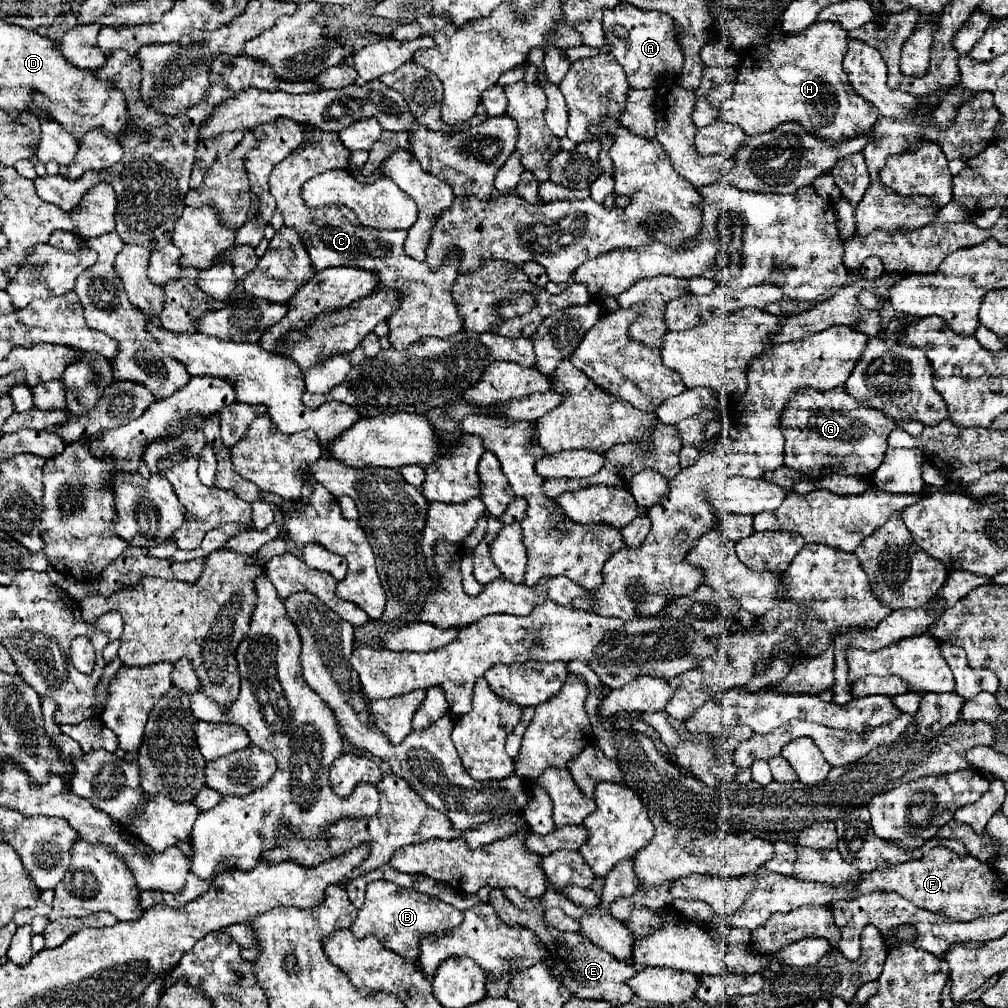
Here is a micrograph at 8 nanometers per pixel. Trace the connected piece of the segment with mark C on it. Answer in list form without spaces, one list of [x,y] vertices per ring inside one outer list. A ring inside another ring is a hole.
[[[307,126],[305,128],[305,134],[303,134],[303,148],[291,152],[273,172],[271,172],[271,182],[269,182],[269,190],[271,194],[275,196],[277,200],[277,208],[279,212],[283,214],[283,220],[285,220],[285,226],[297,230],[297,234],[301,236],[303,240],[303,246],[311,258],[311,264],[317,272],[325,270],[325,268],[333,268],[333,266],[351,266],[351,268],[361,268],[361,270],[369,270],[377,276],[381,276],[381,288],[387,288],[387,290],[395,290],[401,294],[401,314],[393,314],[387,324],[389,324],[389,342],[395,350],[405,350],[407,346],[411,346],[413,342],[425,338],[425,336],[437,336],[437,338],[447,338],[451,334],[457,334],[461,328],[463,328],[463,318],[459,316],[457,312],[457,304],[453,300],[453,284],[455,284],[455,278],[457,278],[457,268],[459,268],[459,252],[455,250],[437,270],[431,270],[425,262],[419,262],[419,260],[413,260],[413,258],[407,258],[407,254],[403,252],[403,232],[387,232],[387,230],[371,230],[367,226],[363,226],[357,218],[355,218],[355,212],[349,210],[347,206],[341,206],[341,204],[327,204],[327,206],[319,206],[319,208],[307,208],[307,204],[303,202],[301,198],[301,188],[303,184],[313,178],[313,176],[319,176],[327,170],[351,170],[351,164],[349,164],[349,156],[351,156],[351,150],[347,150],[343,146],[343,142],[339,142],[339,136],[333,132],[333,134],[327,134],[315,126]]]

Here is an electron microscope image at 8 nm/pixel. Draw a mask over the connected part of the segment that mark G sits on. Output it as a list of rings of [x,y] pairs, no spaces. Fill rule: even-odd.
[[[843,386],[827,394],[819,390],[799,390],[781,416],[781,430],[785,436],[784,465],[799,472],[818,472],[821,476],[837,472],[869,478],[881,466],[889,448],[887,436],[895,428],[903,428],[911,436],[923,430],[917,422],[891,422],[891,418],[883,418],[879,410],[871,410],[843,394]]]

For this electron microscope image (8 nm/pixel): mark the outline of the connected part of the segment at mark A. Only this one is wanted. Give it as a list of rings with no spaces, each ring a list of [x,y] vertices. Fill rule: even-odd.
[[[633,4],[617,6],[615,10],[605,10],[603,14],[603,30],[611,40],[611,54],[623,66],[627,74],[627,82],[631,88],[659,88],[667,78],[675,78],[683,66],[683,52],[675,40],[675,24],[669,14],[663,12],[647,12]],[[621,24],[629,30],[627,40],[619,40],[613,34],[613,28]]]

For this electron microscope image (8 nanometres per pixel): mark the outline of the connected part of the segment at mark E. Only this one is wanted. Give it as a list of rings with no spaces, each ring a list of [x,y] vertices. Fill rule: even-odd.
[[[491,890],[489,892],[489,904],[493,906],[495,914],[501,918],[503,924],[507,926],[523,926],[529,928],[531,932],[535,932],[535,936],[539,938],[539,942],[555,954],[559,954],[559,958],[569,960],[569,970],[571,970],[571,978],[565,978],[563,984],[577,996],[577,998],[589,998],[589,1000],[607,1000],[617,1004],[627,1004],[633,994],[631,988],[625,984],[627,978],[631,978],[635,974],[635,968],[631,964],[619,962],[615,956],[611,956],[609,952],[605,952],[603,948],[595,946],[587,936],[583,934],[575,934],[575,932],[561,932],[557,928],[549,928],[543,922],[543,910],[535,908],[535,910],[519,910],[515,906],[511,906],[511,902],[503,896],[501,890]]]

